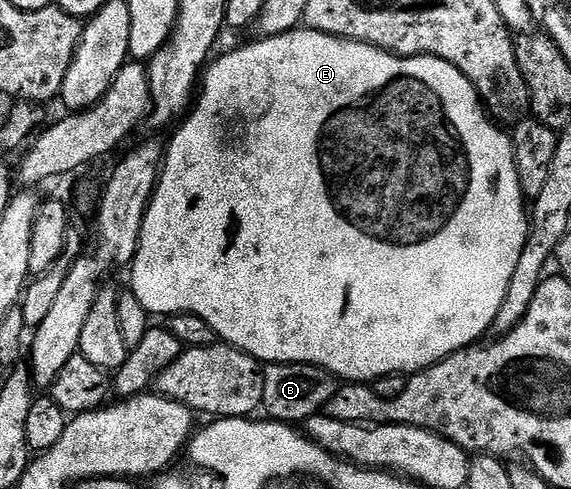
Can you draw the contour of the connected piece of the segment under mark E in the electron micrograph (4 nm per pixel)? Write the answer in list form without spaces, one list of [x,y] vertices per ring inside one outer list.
[[[299,27],[288,33],[275,37],[262,37],[251,45],[242,45],[222,58],[211,60],[200,81],[200,92],[196,104],[185,114],[184,120],[173,130],[174,138],[165,146],[162,171],[158,175],[158,186],[146,208],[142,220],[142,230],[138,240],[138,249],[133,255],[130,269],[129,288],[136,299],[145,307],[147,314],[190,313],[199,317],[212,327],[215,338],[235,349],[252,355],[260,363],[293,363],[295,365],[315,365],[334,374],[335,378],[346,383],[372,383],[377,377],[387,377],[393,373],[413,375],[421,369],[434,365],[450,357],[456,351],[475,344],[485,329],[489,330],[496,319],[496,311],[504,303],[504,295],[508,295],[508,283],[512,283],[512,274],[516,272],[516,263],[520,263],[520,251],[524,251],[526,237],[530,233],[528,220],[528,201],[520,191],[520,179],[516,175],[516,159],[514,158],[514,142],[505,128],[499,127],[484,108],[482,98],[474,90],[474,85],[455,65],[439,57],[400,57],[389,53],[387,49],[377,49],[375,45],[366,45],[362,41],[350,41],[346,37],[333,37],[315,29]]]

